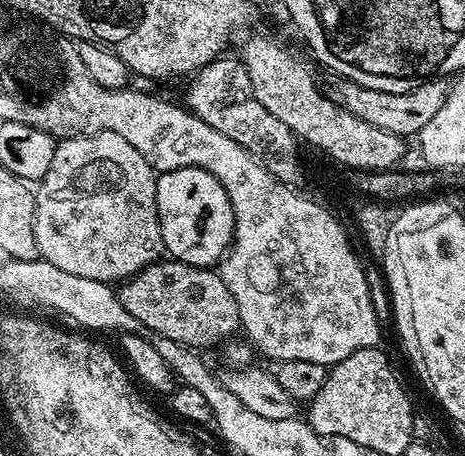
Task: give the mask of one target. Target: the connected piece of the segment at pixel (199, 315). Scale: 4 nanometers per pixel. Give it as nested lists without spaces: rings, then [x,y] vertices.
[[[161,257],[130,279],[122,280],[117,290],[121,305],[125,305],[125,309],[129,309],[129,313],[133,313],[133,317],[137,317],[137,321],[141,321],[141,325],[145,325],[151,335],[169,337],[173,341],[184,343],[186,347],[204,349],[203,347],[217,343],[223,345],[240,330],[237,301],[233,301],[233,295],[225,287],[218,270],[210,267],[194,267],[170,257]]]

